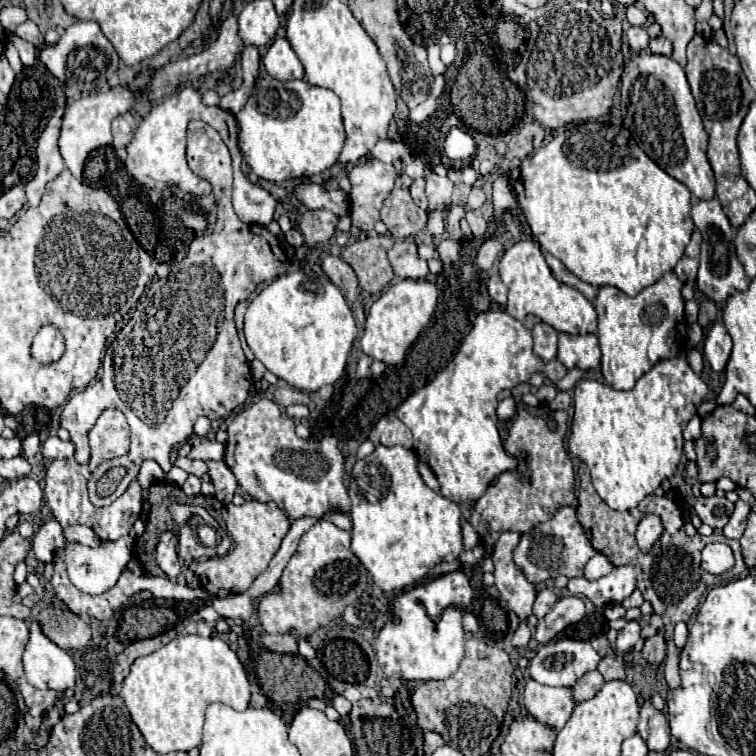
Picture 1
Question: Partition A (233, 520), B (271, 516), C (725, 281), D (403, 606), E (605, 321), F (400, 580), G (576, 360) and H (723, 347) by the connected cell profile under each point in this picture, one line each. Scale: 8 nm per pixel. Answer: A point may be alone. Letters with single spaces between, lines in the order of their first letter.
A B
C
D
E
F
G
H

